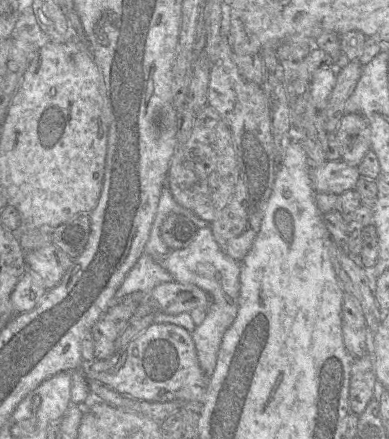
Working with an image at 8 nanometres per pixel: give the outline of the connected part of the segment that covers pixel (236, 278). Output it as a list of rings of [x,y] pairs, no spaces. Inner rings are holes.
[[[165,186],[161,192],[150,236],[144,248],[144,253],[151,256],[156,263],[166,269],[176,282],[196,285],[211,297],[211,304],[206,311],[194,309],[189,312],[196,326],[191,335],[197,358],[207,377],[210,377],[214,372],[223,336],[237,316],[241,272],[241,263],[223,253],[209,225],[210,223],[198,217],[191,210],[179,205],[173,198],[170,189]],[[171,213],[187,217],[197,228],[194,240],[185,248],[172,250],[161,238],[162,224]]]

